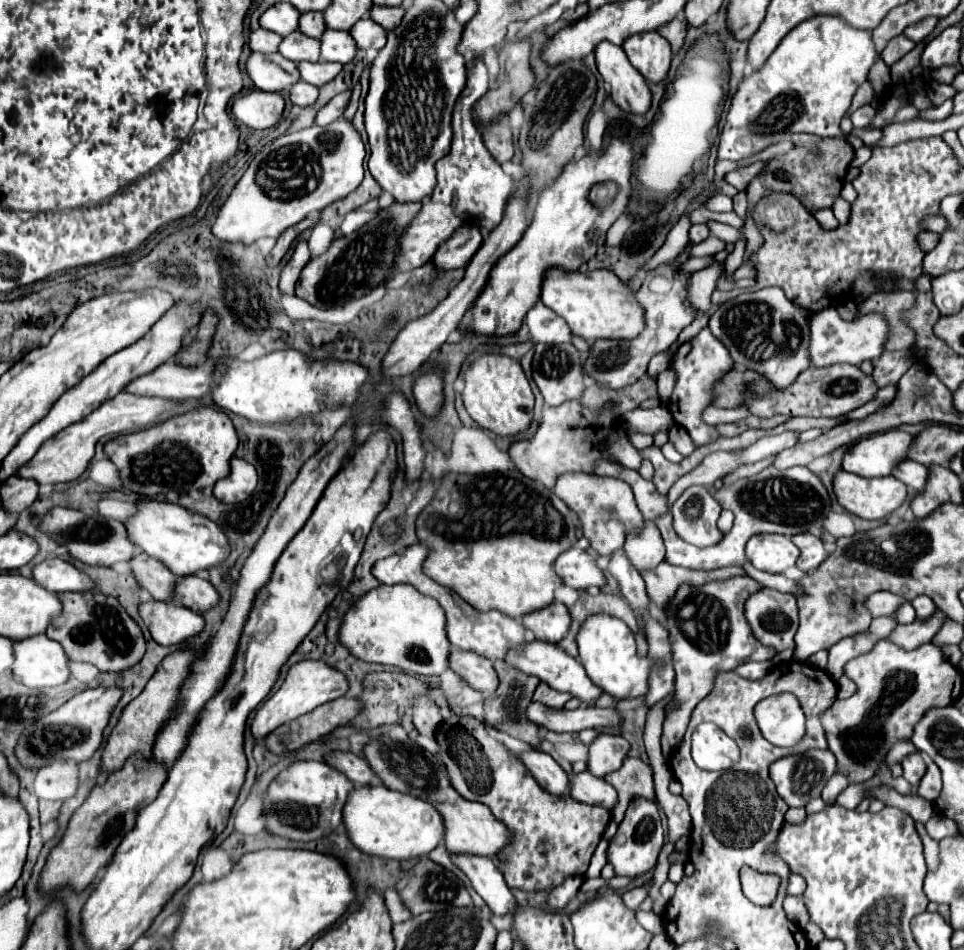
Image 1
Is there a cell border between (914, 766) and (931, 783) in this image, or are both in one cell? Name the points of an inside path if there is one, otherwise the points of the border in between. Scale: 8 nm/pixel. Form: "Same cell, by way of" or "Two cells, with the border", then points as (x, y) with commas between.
Two cells, with the border (915, 789), (917, 789), (920, 780), (922, 780), (924, 774), (926, 774), (927, 764)

